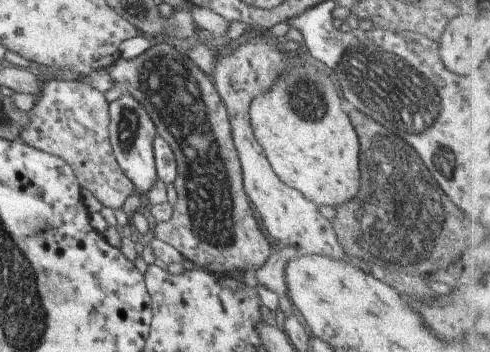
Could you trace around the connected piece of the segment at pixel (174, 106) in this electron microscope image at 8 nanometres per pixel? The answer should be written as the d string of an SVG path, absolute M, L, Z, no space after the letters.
M171 41L153 44L144 54L132 60L119 57L107 70L124 92L137 98L144 106L155 124L157 134L170 144L176 158L177 175L174 186L177 202L173 206L170 220L156 223L155 236L174 246L185 259L208 273L231 276L235 271L260 269L274 250L268 243L268 238L262 234L250 208L250 198L244 190L241 162L234 146L229 116L212 77L204 74L184 54L183 49Z

